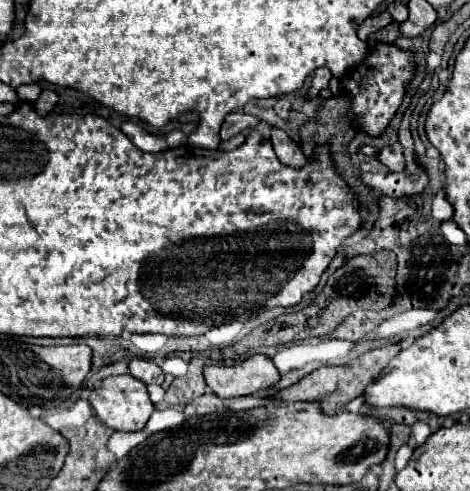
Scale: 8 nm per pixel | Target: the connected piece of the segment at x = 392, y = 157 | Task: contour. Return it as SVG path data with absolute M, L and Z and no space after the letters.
M392 142L384 148L380 148L378 160L384 166L388 166L392 172L404 172L406 170L406 160L404 160L404 152L402 152L400 142Z

